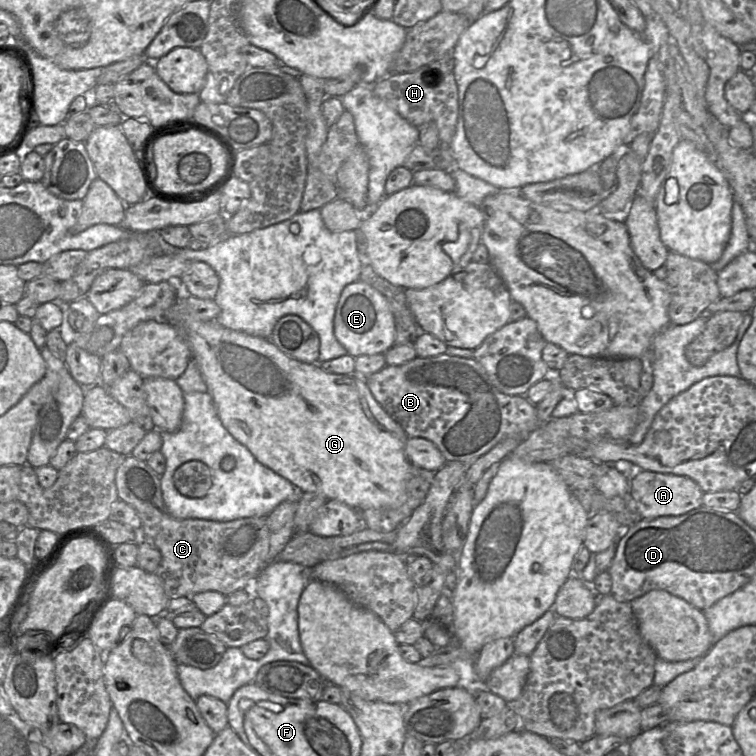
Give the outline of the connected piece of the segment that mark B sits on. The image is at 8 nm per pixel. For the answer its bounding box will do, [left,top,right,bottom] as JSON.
[365,354,542,465]

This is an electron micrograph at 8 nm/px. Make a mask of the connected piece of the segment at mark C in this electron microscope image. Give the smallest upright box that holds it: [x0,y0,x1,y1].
[115,455,269,598]

